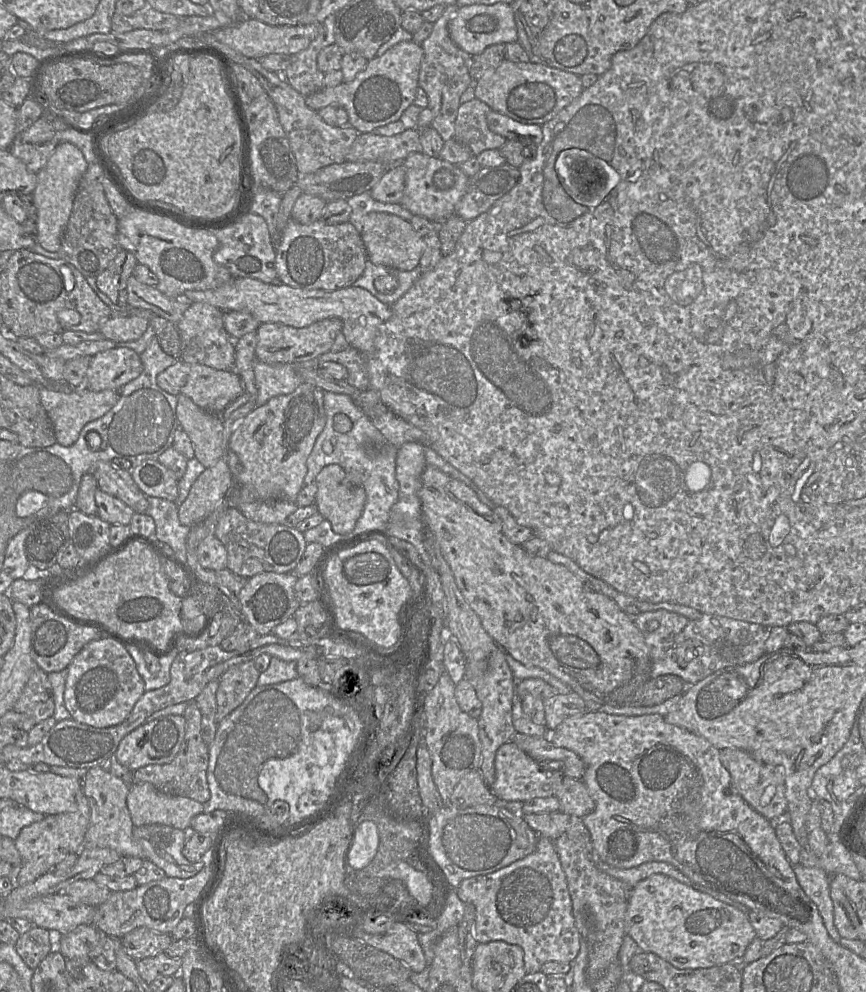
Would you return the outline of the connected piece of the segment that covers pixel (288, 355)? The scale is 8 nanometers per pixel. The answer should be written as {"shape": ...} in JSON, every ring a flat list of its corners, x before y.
{"shape":[[329,317,309,326,296,328,282,323,260,323,256,329,256,360,266,364,301,363,330,351,335,337,341,332,343,322,336,317]]}

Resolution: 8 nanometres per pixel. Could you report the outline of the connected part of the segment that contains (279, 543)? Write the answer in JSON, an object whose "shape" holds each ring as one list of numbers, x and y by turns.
{"shape":[[229,507,220,517,214,534,228,553,227,568,251,578,263,572,289,573,299,564,307,543,304,533,281,524,265,524,246,518,237,507]]}

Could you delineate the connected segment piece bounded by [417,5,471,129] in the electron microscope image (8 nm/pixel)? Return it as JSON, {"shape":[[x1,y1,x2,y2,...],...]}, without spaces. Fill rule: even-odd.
{"shape":[[458,5,446,6,440,18,433,23,430,35,421,44,423,57,420,66,418,84,428,97,428,105,421,110,418,116,418,129,424,129,431,126,432,121,438,115,442,104,442,88,447,79,454,76,470,74,471,55,458,47,449,34,448,25,456,14,458,7]]}

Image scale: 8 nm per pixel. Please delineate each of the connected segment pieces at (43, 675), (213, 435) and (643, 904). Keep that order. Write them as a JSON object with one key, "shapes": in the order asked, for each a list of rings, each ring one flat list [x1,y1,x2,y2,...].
{"shapes":[[[40,668,33,671,12,710,27,715,36,724,53,716,55,704,48,673]],[[183,394,177,395,176,416,192,442,195,458,205,468,215,465,224,456,221,416,201,409]],[[653,874,632,887,625,933,637,943,639,951,654,953,678,969,703,969,738,962,756,937,745,912,663,874]]]}

